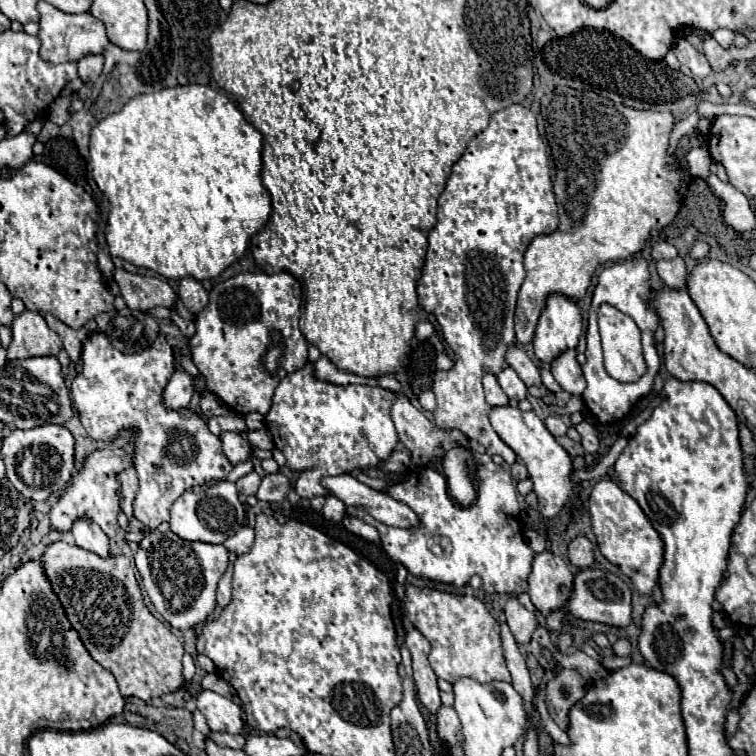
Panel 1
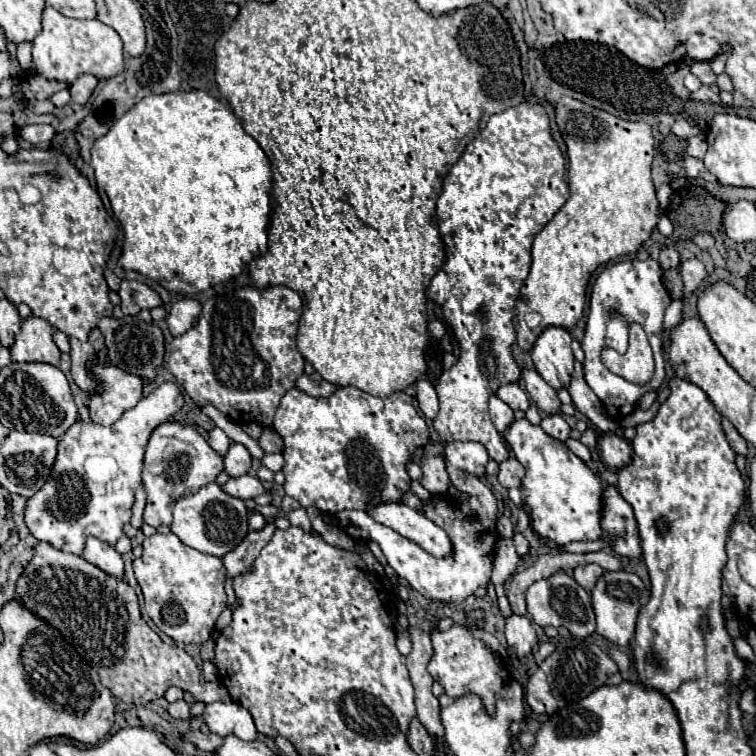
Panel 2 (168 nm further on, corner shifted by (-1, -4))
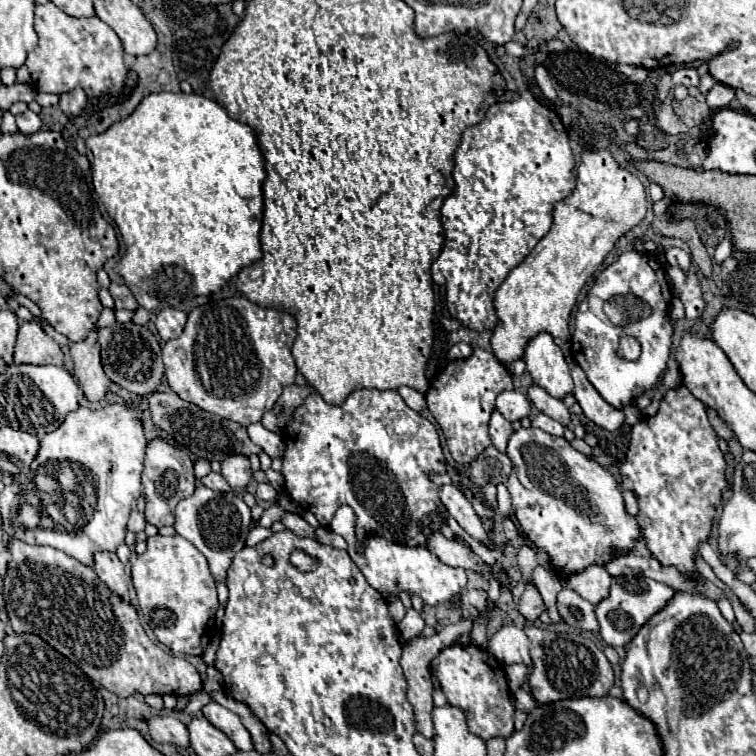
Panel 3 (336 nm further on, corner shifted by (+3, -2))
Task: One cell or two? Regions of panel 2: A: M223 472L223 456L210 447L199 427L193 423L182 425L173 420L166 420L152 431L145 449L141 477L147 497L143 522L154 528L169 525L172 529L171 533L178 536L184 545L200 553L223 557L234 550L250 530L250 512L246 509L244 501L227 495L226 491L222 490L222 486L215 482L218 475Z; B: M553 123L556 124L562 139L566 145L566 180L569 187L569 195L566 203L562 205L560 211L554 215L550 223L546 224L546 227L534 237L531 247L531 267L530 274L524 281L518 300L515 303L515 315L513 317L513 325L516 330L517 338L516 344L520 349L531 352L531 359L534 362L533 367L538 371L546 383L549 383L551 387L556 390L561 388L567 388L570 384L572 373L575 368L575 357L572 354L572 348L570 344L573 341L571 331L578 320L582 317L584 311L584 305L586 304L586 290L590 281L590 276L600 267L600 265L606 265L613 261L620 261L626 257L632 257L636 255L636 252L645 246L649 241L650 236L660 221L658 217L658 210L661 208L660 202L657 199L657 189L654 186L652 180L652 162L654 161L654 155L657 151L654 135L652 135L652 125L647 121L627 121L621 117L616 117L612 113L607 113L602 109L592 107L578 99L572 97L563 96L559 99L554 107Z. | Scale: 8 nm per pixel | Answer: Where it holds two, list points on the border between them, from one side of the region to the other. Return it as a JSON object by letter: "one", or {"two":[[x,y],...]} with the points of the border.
{"A":{"two":[[214,482],[207,482],[195,492],[181,496],[172,506],[172,519],[169,525]]},"B":{"two":[[569,330],[564,326],[547,326],[533,343],[531,351]]}}

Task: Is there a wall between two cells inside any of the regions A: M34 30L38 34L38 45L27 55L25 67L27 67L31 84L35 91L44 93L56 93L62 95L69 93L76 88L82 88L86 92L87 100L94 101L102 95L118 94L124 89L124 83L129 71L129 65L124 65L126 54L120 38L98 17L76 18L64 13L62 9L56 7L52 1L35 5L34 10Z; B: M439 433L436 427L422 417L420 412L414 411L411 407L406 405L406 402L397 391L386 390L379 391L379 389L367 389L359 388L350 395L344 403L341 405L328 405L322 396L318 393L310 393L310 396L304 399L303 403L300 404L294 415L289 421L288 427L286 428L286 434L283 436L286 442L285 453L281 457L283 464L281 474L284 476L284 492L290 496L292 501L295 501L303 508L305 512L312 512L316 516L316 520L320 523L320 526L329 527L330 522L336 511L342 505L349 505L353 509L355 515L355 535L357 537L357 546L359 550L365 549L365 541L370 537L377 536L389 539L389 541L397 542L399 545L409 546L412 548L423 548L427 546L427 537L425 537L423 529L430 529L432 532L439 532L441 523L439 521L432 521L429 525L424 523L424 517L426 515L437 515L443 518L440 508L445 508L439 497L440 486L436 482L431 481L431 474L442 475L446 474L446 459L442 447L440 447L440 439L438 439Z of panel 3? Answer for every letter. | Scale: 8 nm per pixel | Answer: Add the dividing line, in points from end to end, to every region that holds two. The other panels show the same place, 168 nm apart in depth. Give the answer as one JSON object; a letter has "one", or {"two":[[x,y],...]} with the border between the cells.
{"A":"one","B":"one"}

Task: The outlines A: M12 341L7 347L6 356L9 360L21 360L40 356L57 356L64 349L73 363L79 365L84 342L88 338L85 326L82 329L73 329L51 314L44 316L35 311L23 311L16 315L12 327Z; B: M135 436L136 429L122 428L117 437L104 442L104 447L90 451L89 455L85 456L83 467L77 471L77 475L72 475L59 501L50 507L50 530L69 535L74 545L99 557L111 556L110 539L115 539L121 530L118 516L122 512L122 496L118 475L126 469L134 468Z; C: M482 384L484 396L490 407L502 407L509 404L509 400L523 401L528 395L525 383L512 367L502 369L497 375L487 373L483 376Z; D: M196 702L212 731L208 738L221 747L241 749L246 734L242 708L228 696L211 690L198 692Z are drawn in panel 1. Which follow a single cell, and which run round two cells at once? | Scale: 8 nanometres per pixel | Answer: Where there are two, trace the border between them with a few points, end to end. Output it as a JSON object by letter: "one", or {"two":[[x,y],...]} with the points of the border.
{"A":{"two":[[44,316],[44,321],[59,337],[63,348]]},"B":{"two":[[69,534],[71,527],[79,519],[84,518],[93,521],[109,540]]},"C":{"two":[[496,375],[496,381],[500,389],[509,399]]},"D":{"two":[[212,732],[226,731],[244,734]]}}

